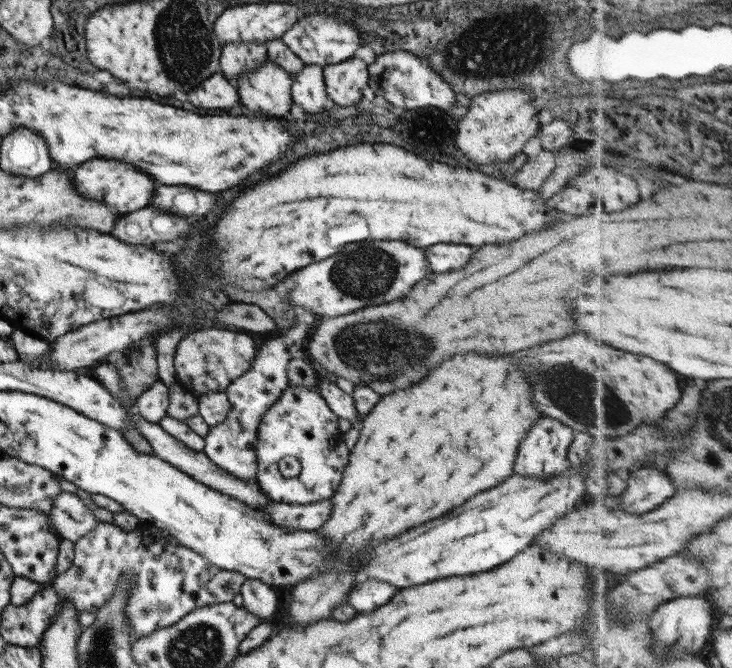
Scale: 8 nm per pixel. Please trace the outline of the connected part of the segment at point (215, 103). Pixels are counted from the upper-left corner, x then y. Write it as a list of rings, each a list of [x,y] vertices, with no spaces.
[[[220,72],[213,73],[187,96],[193,106],[201,106],[207,110],[237,108],[241,104],[234,84],[227,81]]]

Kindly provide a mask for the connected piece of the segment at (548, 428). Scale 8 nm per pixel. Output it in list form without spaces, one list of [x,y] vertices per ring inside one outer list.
[[[541,418],[535,426],[531,426],[523,442],[519,442],[512,472],[519,476],[534,476],[535,478],[548,478],[548,476],[558,476],[566,472],[569,467],[566,450],[571,444],[573,435],[574,432],[562,422],[557,422],[553,418]]]

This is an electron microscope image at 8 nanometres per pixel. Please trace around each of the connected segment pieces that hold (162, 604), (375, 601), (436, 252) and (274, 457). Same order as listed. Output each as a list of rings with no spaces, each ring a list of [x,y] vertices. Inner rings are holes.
[[[97,522],[94,527],[73,543],[71,566],[53,578],[53,587],[58,596],[69,599],[78,612],[93,613],[114,593],[119,577],[132,574],[134,585],[126,594],[124,616],[133,640],[171,626],[201,606],[231,601],[240,593],[240,586],[246,579],[240,572],[216,568],[160,530],[137,526],[125,532],[108,522]]]
[[[367,580],[351,588],[351,592],[347,594],[347,604],[357,612],[371,612],[387,602],[391,594],[395,594],[393,586],[379,580]]]
[[[437,243],[422,247],[423,255],[431,272],[447,272],[457,270],[471,258],[471,248],[467,245]]]
[[[288,387],[275,402],[271,403],[260,418],[256,430],[254,446],[256,475],[259,488],[272,500],[285,504],[309,504],[318,500],[329,499],[343,475],[350,449],[344,445],[342,432],[337,428],[337,416],[329,410],[327,403],[317,392],[299,387]],[[283,456],[293,456],[299,462],[300,470],[296,476],[284,478],[277,469],[277,462]]]

